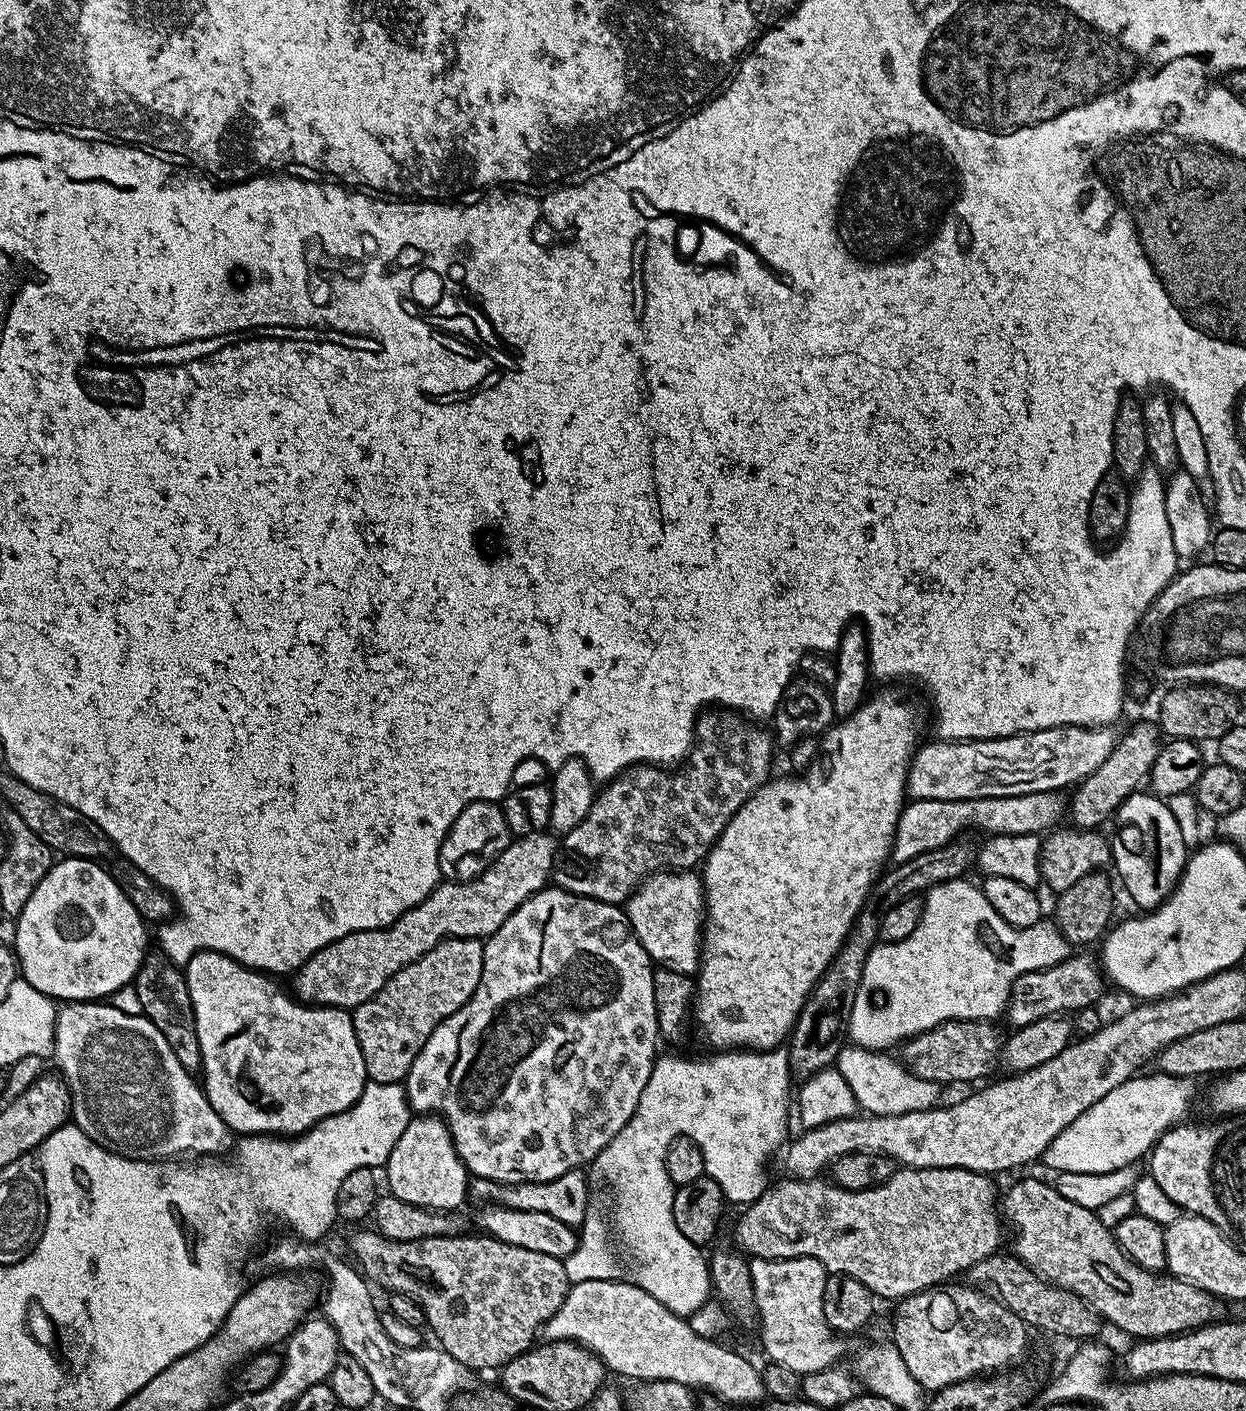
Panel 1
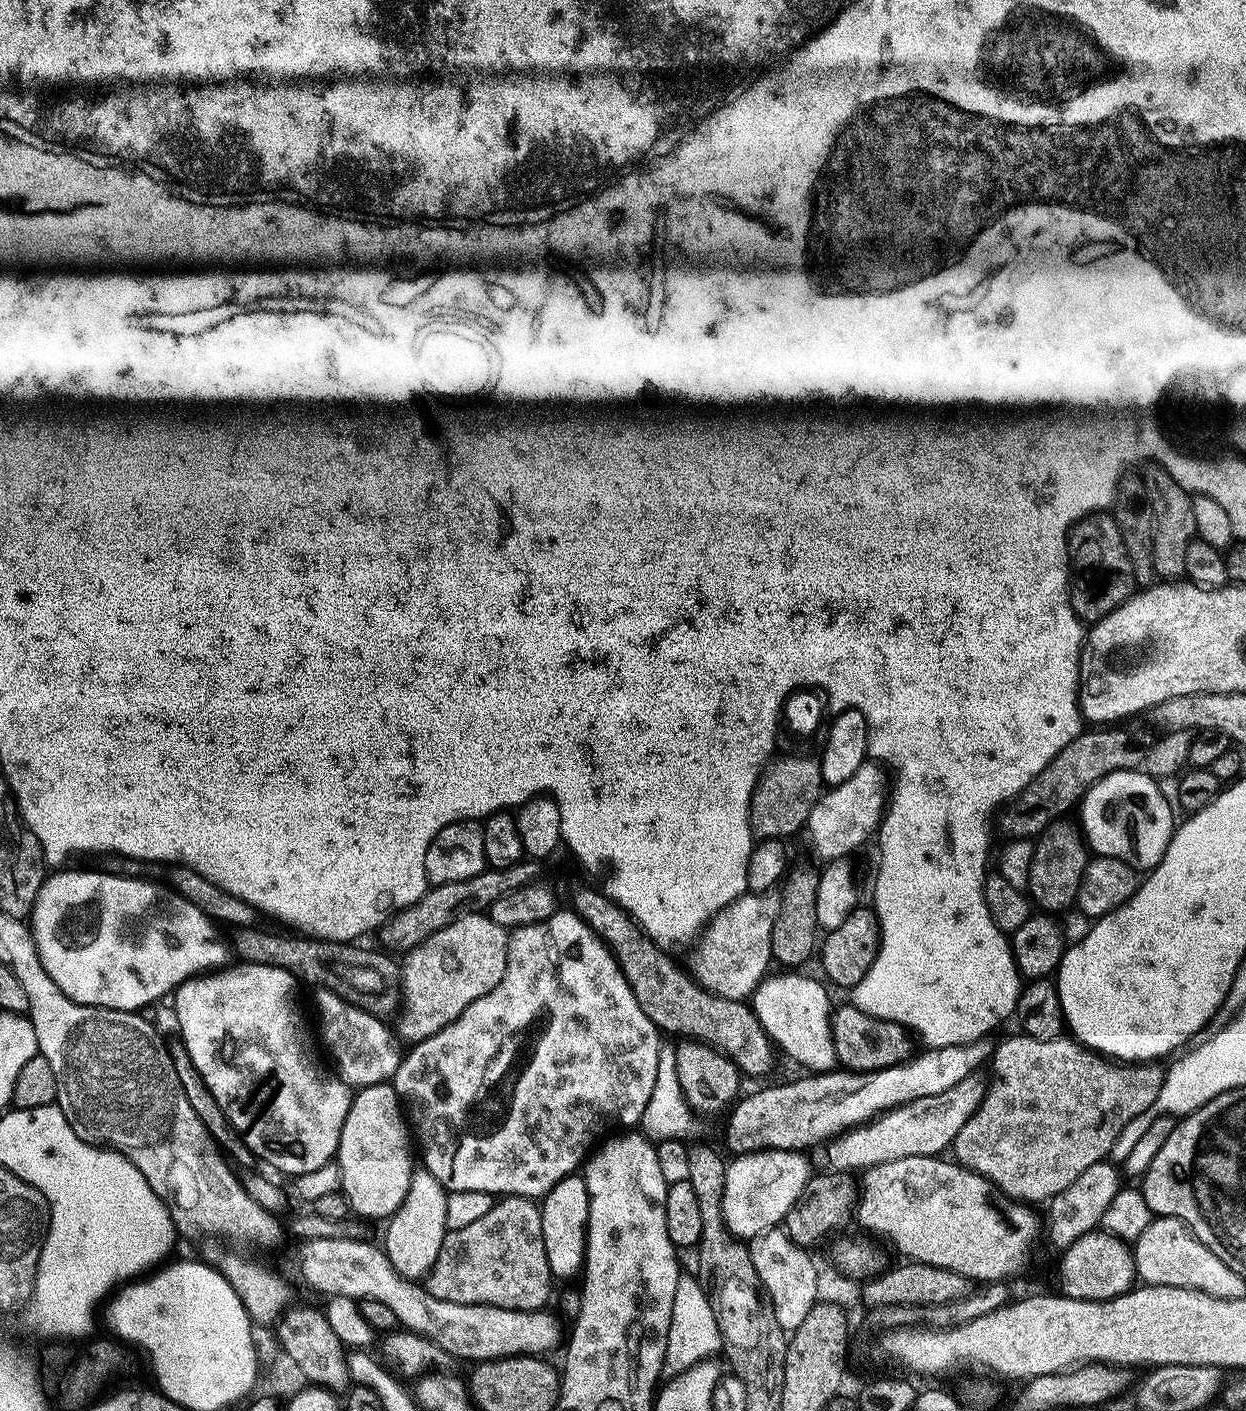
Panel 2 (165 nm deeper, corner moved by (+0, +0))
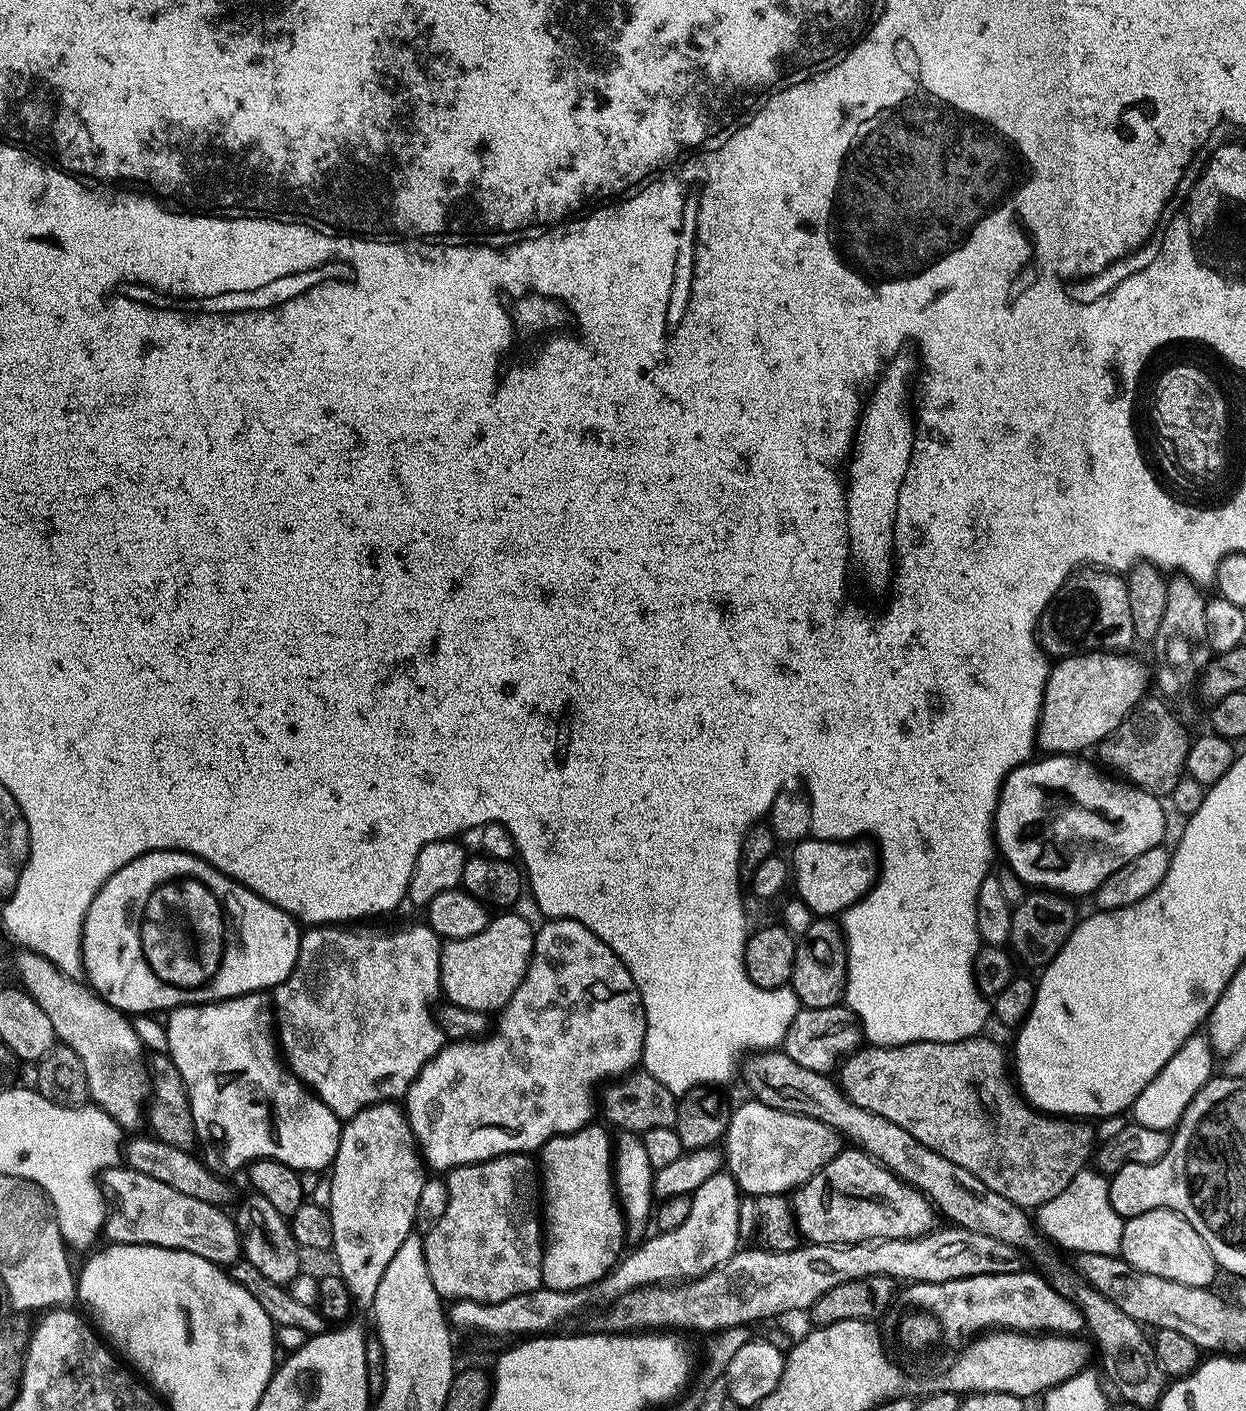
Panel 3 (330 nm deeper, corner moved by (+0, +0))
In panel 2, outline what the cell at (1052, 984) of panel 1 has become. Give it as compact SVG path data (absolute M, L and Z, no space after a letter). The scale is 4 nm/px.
M985 1038L962 1047L928 1050L925 1056L881 1072L833 1070L808 1074L804 1076L805 1080L796 1080L781 1088L768 1088L753 1096L745 1095L731 1109L732 1117L728 1120L728 1133L724 1140L733 1157L747 1156L749 1152L803 1153L808 1150L804 1148L823 1145L851 1129L865 1127L885 1112L892 1112L922 1098L938 1098L938 1094L954 1090L954 1086L966 1082L966 1078L977 1075L983 1063L991 1061L996 1046L995 1039Z

